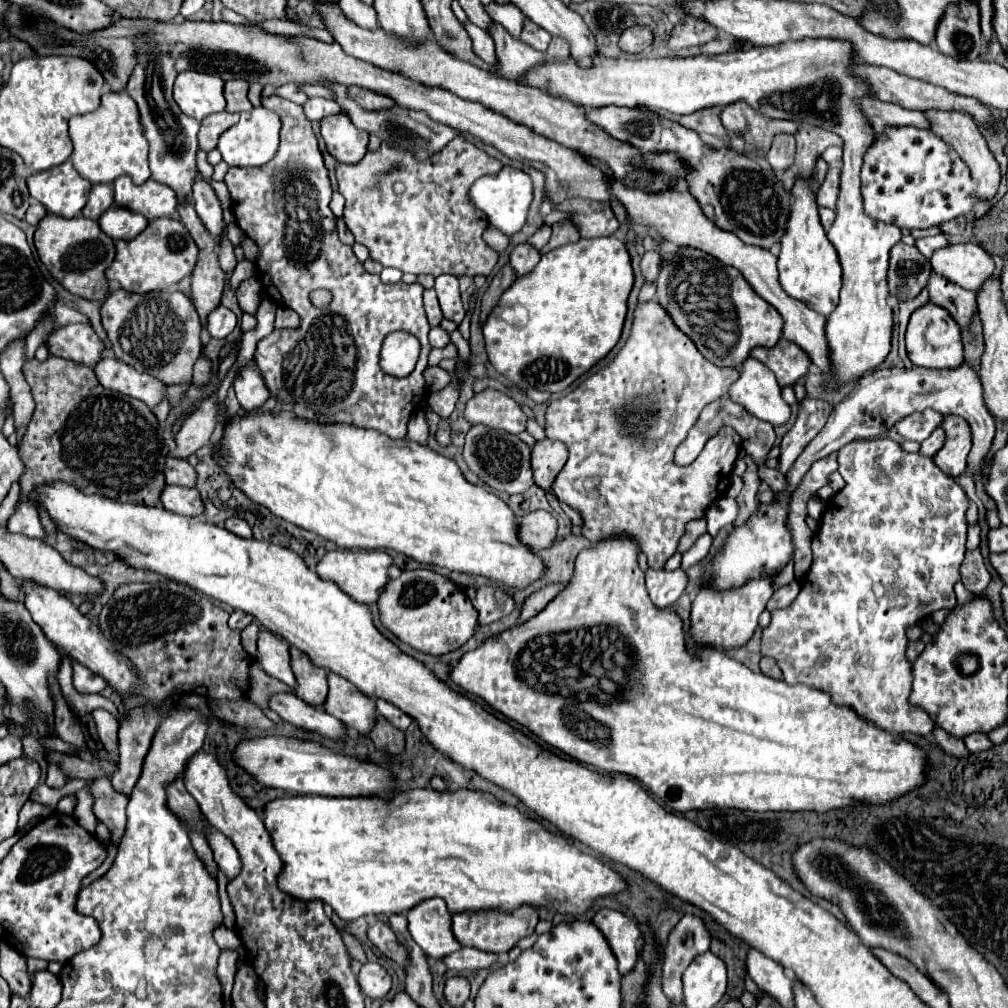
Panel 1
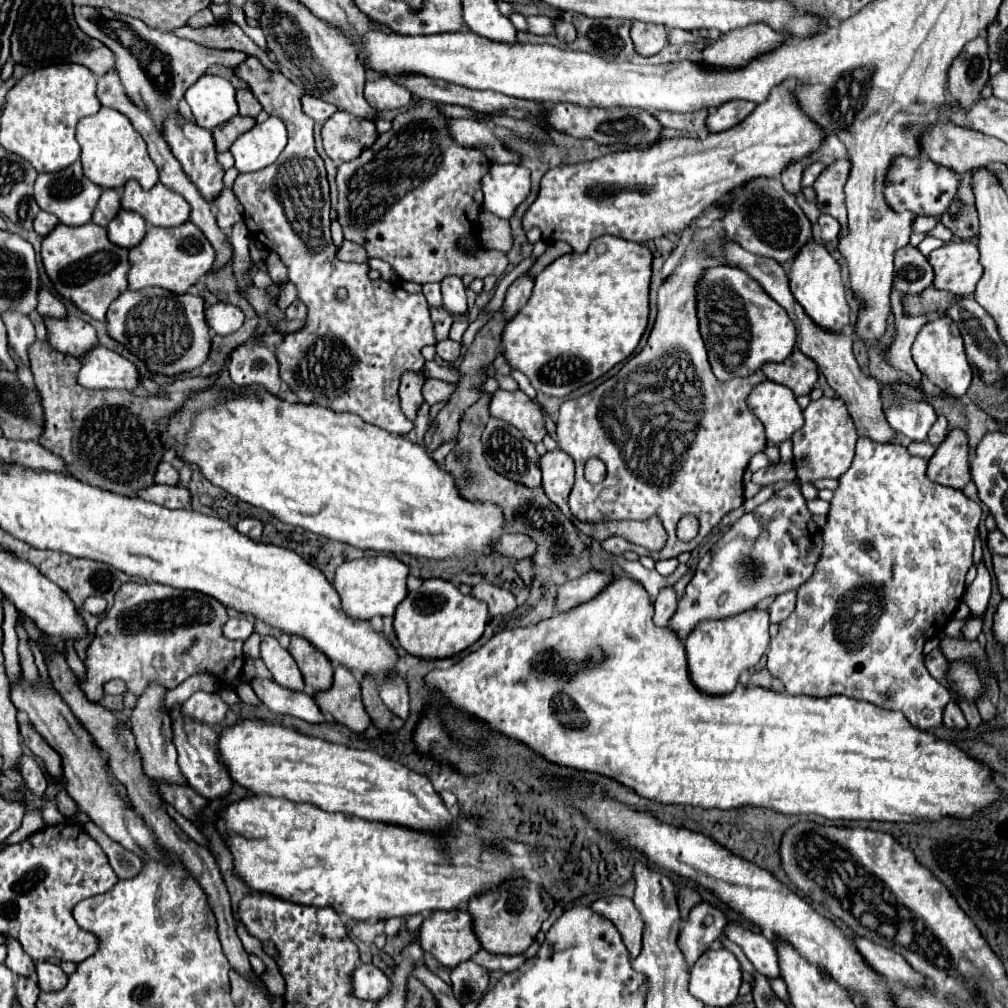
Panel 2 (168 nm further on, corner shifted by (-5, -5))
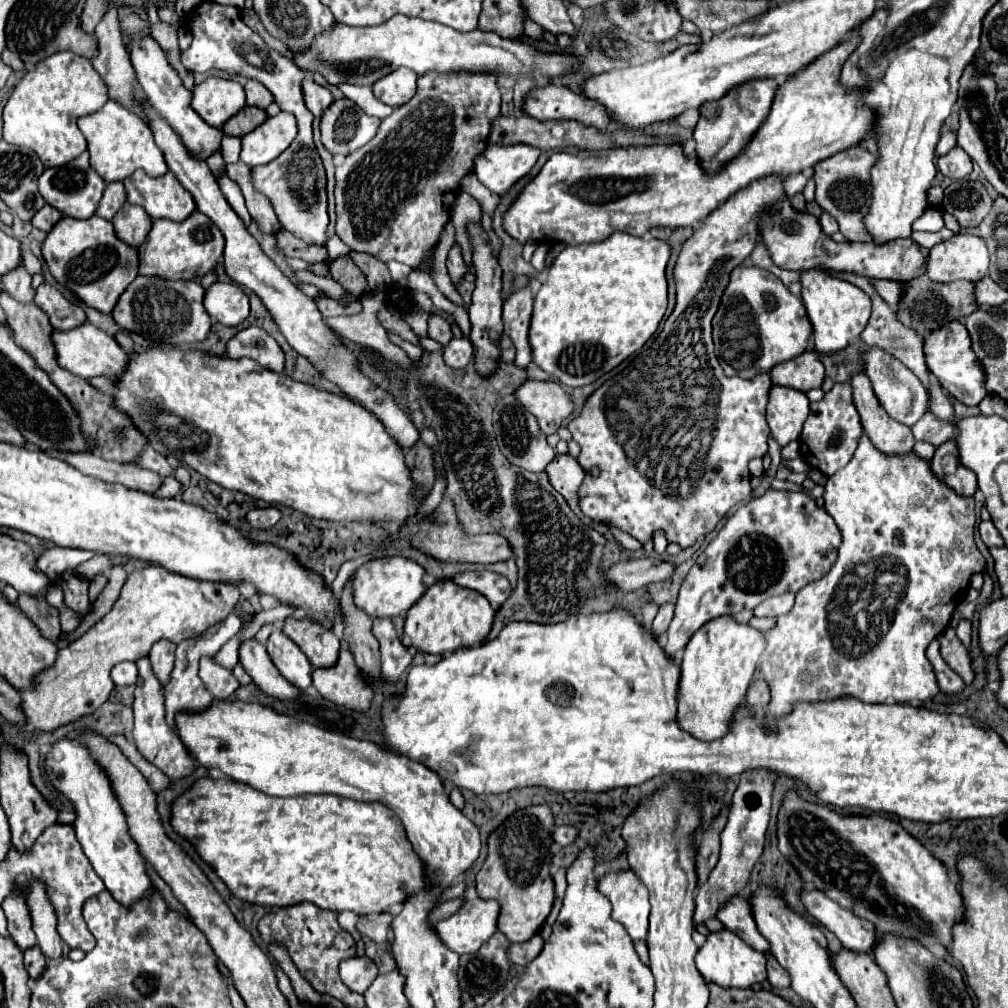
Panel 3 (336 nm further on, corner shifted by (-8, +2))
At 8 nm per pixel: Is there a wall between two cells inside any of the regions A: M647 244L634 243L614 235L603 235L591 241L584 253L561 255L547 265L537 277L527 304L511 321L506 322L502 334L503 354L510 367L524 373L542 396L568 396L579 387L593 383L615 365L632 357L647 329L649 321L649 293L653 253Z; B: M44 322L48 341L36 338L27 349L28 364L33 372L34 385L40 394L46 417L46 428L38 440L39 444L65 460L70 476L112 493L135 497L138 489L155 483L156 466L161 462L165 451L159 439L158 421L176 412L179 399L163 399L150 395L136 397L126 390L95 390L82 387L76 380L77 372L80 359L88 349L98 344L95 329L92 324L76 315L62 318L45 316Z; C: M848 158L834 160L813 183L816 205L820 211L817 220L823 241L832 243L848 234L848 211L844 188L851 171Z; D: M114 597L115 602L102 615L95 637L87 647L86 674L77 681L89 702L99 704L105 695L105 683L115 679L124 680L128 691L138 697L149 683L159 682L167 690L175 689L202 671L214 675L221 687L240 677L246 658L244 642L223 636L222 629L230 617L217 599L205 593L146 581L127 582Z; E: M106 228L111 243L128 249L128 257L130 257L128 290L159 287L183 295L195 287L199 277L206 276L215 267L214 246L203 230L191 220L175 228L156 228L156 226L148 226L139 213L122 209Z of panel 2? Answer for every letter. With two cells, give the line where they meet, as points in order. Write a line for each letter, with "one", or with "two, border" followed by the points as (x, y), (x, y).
A: one
B: two, border (47, 342), (54, 348), (70, 354), (79, 360)
C: two, border (820, 214), (830, 214), (836, 220), (840, 227), (838, 237)
D: one
E: two, border (148, 226), (142, 239), (128, 250)

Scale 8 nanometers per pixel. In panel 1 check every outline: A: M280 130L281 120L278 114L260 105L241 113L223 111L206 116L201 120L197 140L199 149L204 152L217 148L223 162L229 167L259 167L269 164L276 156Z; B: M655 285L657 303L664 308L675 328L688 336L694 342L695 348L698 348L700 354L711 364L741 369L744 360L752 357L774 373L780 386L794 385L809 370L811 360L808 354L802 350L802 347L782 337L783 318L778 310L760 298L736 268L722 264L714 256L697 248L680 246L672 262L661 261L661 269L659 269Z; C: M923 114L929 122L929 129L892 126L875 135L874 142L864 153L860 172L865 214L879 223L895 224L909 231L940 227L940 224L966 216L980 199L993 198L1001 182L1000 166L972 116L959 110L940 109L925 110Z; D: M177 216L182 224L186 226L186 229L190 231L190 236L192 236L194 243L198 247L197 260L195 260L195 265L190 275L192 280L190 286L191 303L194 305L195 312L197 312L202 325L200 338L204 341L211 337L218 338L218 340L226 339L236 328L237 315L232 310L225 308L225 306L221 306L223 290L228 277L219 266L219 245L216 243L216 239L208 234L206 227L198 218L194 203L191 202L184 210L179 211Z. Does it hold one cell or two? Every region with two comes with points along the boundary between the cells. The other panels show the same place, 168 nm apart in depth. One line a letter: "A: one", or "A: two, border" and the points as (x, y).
A: two, border (239, 113), (237, 122), (228, 127), (217, 139), (217, 147)
B: two, border (781, 336), (770, 347), (756, 346), (748, 354), (749, 356)
C: two, border (929, 128), (947, 142), (967, 166), (976, 184), (976, 194), (979, 199)
D: two, border (220, 306), (216, 307), (206, 319), (205, 329), (211, 336)

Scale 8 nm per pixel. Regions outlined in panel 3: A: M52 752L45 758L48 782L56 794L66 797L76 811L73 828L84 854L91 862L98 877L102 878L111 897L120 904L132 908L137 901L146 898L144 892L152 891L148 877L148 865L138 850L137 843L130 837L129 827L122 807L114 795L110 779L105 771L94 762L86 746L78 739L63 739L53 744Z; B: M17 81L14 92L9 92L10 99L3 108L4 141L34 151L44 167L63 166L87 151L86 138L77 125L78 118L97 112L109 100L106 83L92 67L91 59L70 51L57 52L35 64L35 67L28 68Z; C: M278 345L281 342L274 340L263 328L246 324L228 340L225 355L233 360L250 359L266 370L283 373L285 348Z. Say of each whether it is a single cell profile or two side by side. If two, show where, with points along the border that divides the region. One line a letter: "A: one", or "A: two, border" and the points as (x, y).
A: one
B: one
C: one

